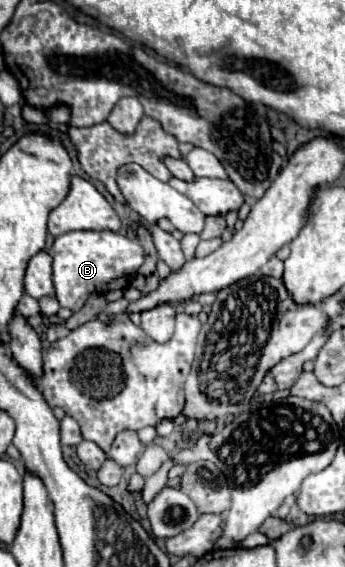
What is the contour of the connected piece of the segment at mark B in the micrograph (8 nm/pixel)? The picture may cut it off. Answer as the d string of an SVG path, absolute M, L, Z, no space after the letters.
M67 232L55 238L49 256L53 258L55 296L61 306L77 312L91 294L105 294L109 290L125 290L143 264L143 248L119 232Z

